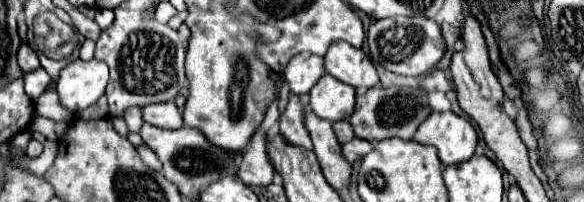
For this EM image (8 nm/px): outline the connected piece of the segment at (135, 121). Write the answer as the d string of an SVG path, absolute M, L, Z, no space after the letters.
M138 106L126 110L124 120L126 120L130 132L140 132L140 128L142 128L142 118L140 118L140 108L138 108Z

